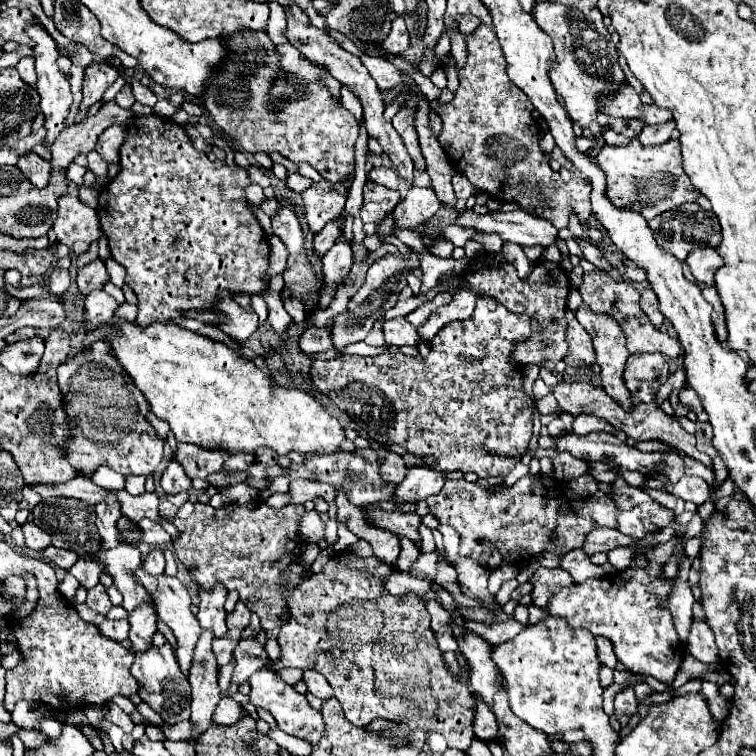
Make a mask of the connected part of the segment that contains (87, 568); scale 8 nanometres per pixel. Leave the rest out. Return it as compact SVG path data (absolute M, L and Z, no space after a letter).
M79 558L69 572L85 586L85 588L93 588L99 584L99 574L101 574L101 566L95 560L83 560Z

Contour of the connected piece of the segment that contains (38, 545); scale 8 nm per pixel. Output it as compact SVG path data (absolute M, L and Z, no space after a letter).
M25 522L21 528L23 528L23 534L25 534L25 542L31 550L43 550L45 546L51 544L49 536L39 526L35 526L33 522Z

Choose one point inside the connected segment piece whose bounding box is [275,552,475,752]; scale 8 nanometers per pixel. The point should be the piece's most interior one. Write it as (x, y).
(341, 626)

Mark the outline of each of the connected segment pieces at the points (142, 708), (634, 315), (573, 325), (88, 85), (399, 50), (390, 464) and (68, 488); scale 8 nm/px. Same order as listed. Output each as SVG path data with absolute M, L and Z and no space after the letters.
M141 702L136 709L140 712L141 716L148 722L152 724L161 724L162 717L157 714L149 705Z
M611 278L611 280L603 282L603 288L607 294L607 300L603 300L603 304L597 308L597 312L599 314L611 314L619 322L619 326L623 328L623 332L627 336L627 346L629 346L631 354L635 354L635 352L661 352L661 354L667 354L671 358L681 354L679 340L655 330L651 320L643 314L643 310L639 306L639 292L629 282L615 282Z
M567 310L567 344L569 350L563 358L563 362L567 366L587 366L595 362L595 354L593 354L593 346L591 346L591 336L583 330L583 326L577 322L575 314L571 310Z
M91 62L85 70L85 82L83 82L83 104L81 112L77 114L75 122L85 118L85 112L91 104L103 100L103 92L119 78L119 70L107 62Z
M403 18L393 20L393 28L381 46L393 56L405 54L405 50L409 48L409 30L407 30L407 24Z
M389 452L389 454L383 458L381 474L383 474L383 480L385 480L385 482L395 482L395 484L399 484L399 482L405 478L405 472L407 472L407 466L405 466L401 454Z
M77 476L63 484L35 484L33 488L43 496L43 500L47 500L49 496L67 496L67 498L83 500L93 506L99 504L103 498L107 498L107 492L111 492L107 488L97 486L95 482L91 482L91 478L85 476Z

